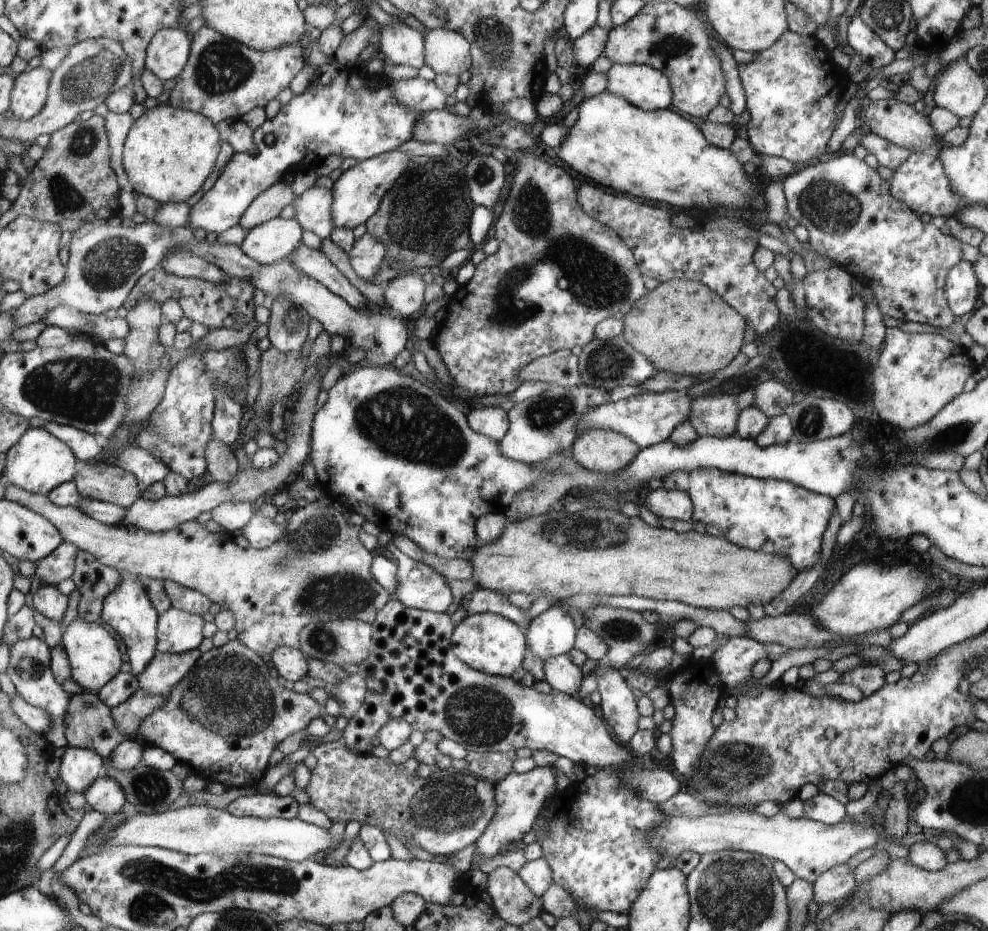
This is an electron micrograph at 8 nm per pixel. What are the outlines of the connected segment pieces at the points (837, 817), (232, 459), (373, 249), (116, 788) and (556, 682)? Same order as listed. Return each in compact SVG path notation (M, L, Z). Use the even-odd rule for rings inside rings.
M822 792L803 803L805 816L825 825L838 824L848 816L843 803Z
M212 438L206 447L207 471L214 483L229 483L238 472L241 461L229 446Z
M365 233L355 240L348 254L349 263L360 278L369 281L380 274L387 252L384 242Z
M106 773L85 788L84 796L93 810L98 810L106 816L121 811L127 802L126 793L120 783Z
M567 654L544 661L544 685L546 688L576 697L581 692L582 669L576 666Z

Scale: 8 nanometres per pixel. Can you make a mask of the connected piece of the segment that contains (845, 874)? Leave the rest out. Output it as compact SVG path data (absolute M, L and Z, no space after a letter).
M846 863L832 867L813 882L813 904L820 905L827 902L836 902L836 900L840 900L840 898L844 898L844 896L850 894L856 883L854 869L848 868Z

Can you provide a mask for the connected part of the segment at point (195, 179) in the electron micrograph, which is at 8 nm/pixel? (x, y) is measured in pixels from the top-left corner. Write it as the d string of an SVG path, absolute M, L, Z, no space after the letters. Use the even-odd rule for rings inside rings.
M152 103L148 105L142 116L133 122L133 127L128 131L123 150L123 167L125 173L128 175L130 184L133 186L134 192L153 198L156 202L159 202L162 205L164 203L181 203L185 202L186 199L200 190L200 186L204 184L204 180L208 178L208 174L212 172L212 168L214 168L214 164L216 164L216 156L218 156L218 152L220 152L220 136L218 136L218 130L216 130L216 126L214 126L213 121L211 121L209 117L205 117L202 113L174 108L168 104L158 105Z

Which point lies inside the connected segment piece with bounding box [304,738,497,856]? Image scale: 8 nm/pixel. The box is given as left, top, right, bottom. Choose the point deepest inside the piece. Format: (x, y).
(447, 811)

